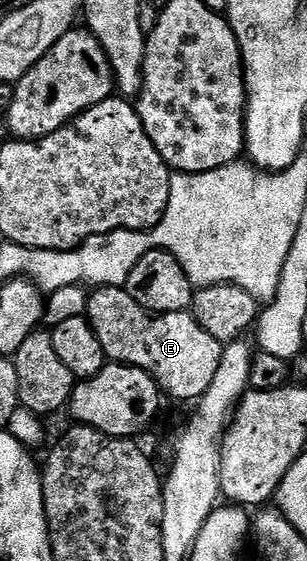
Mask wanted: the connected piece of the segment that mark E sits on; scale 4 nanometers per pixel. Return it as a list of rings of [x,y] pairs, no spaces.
[[[107,285],[95,288],[90,293],[90,302],[86,304],[84,316],[89,321],[92,331],[96,331],[96,339],[100,339],[100,347],[104,347],[111,362],[140,367],[157,383],[167,398],[170,396],[178,401],[197,402],[216,375],[216,367],[220,365],[222,358],[223,342],[212,339],[212,335],[208,335],[208,331],[204,331],[204,327],[196,323],[194,314],[189,311],[151,315],[134,302],[132,295],[128,295],[124,287]]]

